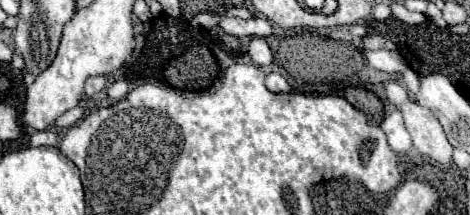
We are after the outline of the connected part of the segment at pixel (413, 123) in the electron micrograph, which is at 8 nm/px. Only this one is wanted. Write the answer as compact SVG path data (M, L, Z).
M386 83L386 95L404 113L414 149L436 163L448 165L452 161L452 145L448 143L442 125L432 115L432 111L416 105L400 83Z

